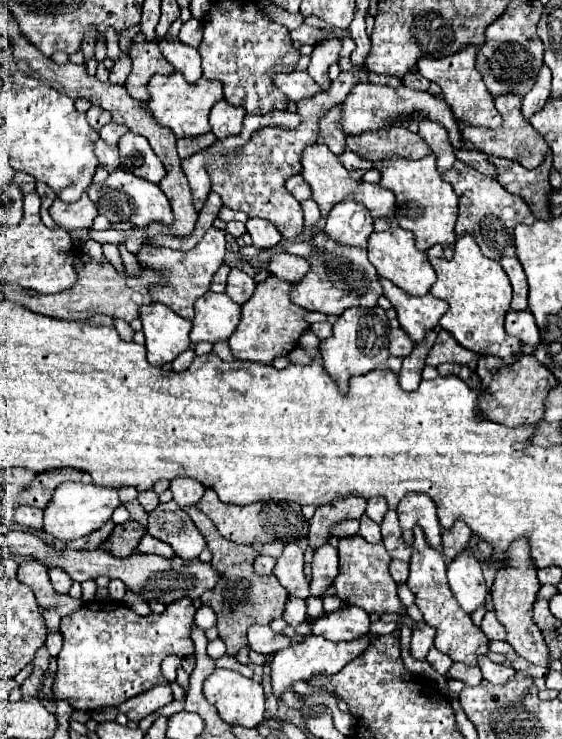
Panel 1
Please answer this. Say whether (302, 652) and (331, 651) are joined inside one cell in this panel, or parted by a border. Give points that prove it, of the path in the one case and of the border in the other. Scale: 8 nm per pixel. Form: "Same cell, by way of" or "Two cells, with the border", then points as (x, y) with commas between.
Same cell, by way of (316, 653)

